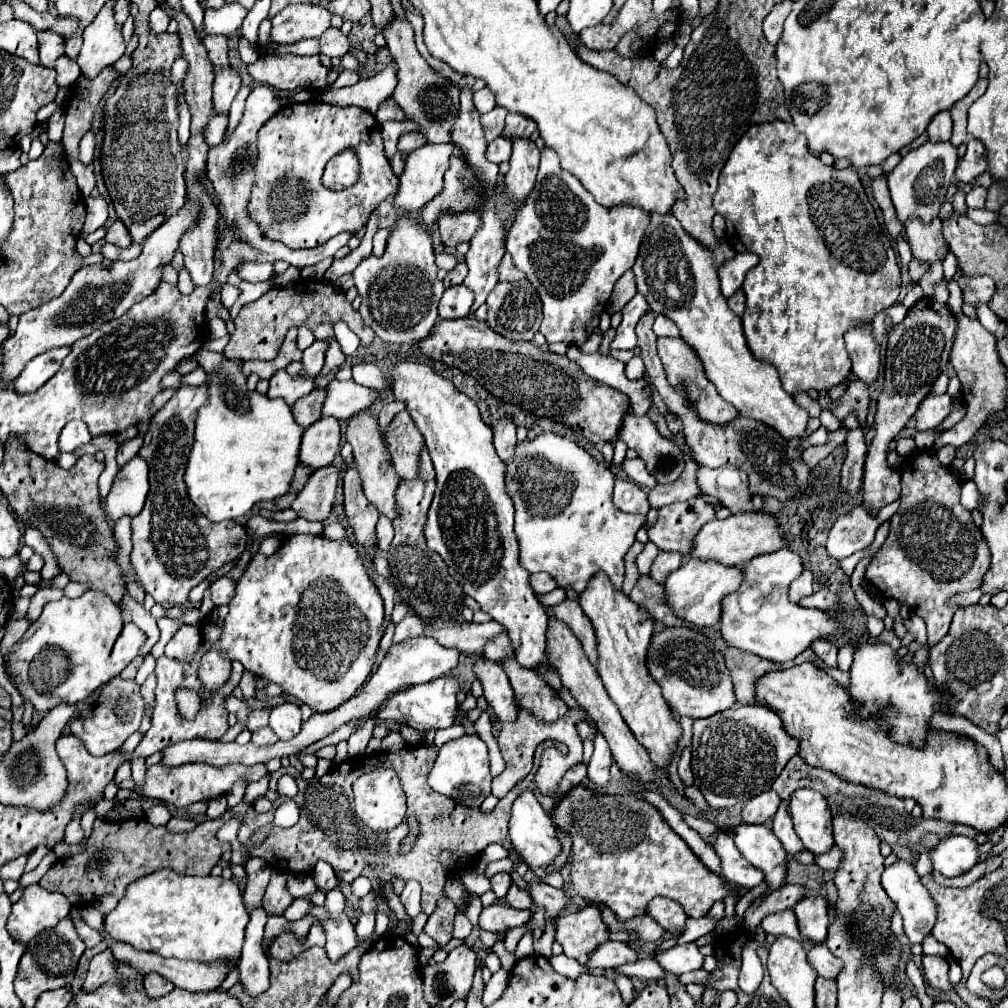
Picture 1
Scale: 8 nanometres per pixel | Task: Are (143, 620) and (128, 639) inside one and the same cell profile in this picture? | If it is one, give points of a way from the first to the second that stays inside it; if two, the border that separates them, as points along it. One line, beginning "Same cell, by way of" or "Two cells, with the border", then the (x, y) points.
Two cells, with the border (123, 611), (126, 621), (135, 624), (139, 630), (145, 633), (146, 640), (139, 650), (139, 655)

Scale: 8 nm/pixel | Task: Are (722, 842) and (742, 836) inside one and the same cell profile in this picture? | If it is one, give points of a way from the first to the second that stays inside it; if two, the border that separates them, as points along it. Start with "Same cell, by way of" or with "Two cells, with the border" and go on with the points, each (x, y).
Two cells, with the border (728, 832), (732, 835), (733, 842), (737, 845), (737, 850), (753, 866), (756, 866), (765, 873), (764, 882)

